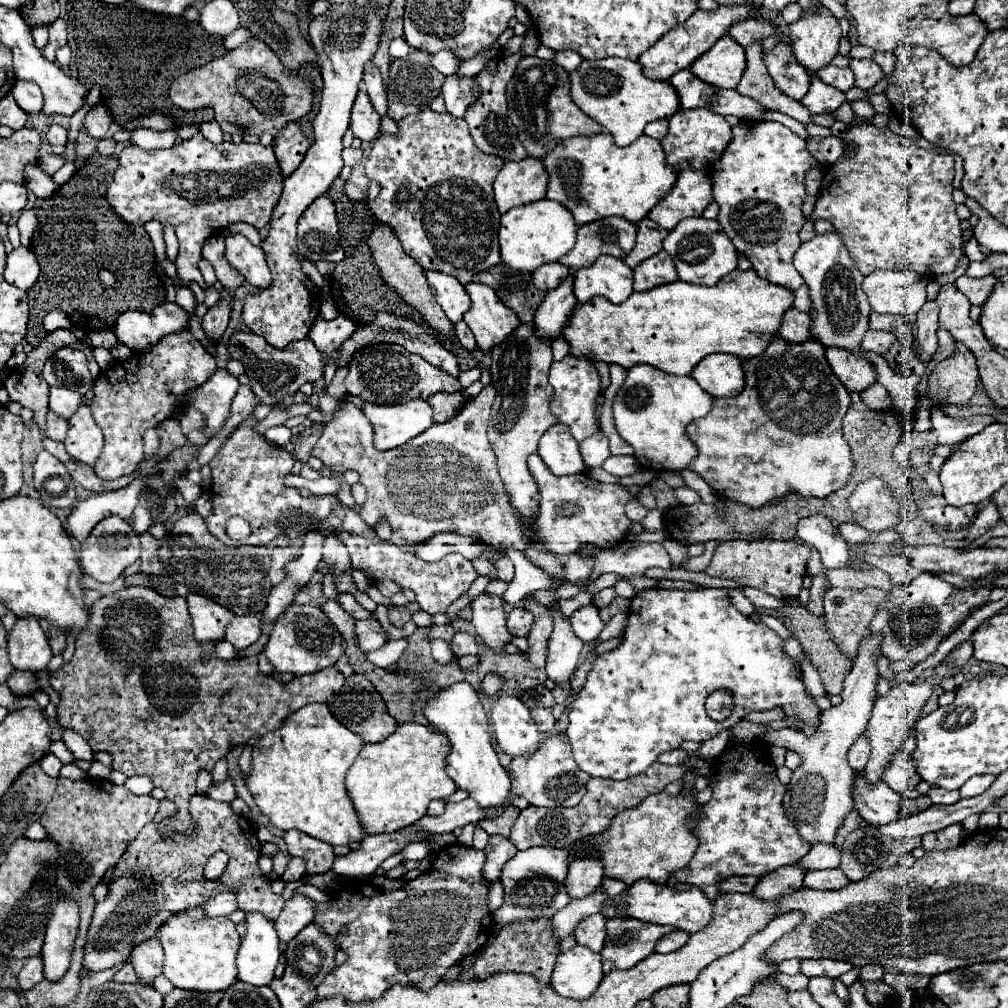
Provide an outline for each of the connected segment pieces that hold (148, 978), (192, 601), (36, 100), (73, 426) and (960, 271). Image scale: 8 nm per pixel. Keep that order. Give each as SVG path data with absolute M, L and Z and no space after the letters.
M157 937L145 939L137 947L133 947L129 961L135 967L135 973L139 975L143 985L151 985L153 979L161 973L161 959L163 959L163 949Z
M189 593L187 603L189 603L191 619L193 619L195 637L199 641L223 641L225 625L235 615L229 609L221 607L219 603L197 593Z
M17 81L11 89L11 95L15 97L17 105L33 115L33 113L41 113L41 103L43 103L43 95L41 89L33 83L33 81Z
M81 405L69 417L69 431L63 443L65 443L67 453L73 459L87 465L95 463L97 453L101 453L101 447L103 447L103 433L93 421L89 405Z
M964 250L962 258L956 269L949 274L932 277L927 284L927 297L929 300L935 300L936 296L943 285L953 284L961 275L964 275L969 265Z

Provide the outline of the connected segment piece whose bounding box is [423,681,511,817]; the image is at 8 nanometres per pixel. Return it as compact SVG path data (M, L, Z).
M467 681L453 683L445 689L439 689L423 707L423 715L433 727L433 731L447 737L451 749L447 755L445 771L455 781L459 789L469 791L469 797L477 799L477 803L493 815L501 815L503 801L509 795L511 779L503 765L499 763L499 757L491 745L491 731L489 731L489 719L483 711L483 705L479 701L479 693L475 687Z

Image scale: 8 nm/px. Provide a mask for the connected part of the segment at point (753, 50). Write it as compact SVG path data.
M753 41L749 47L745 47L745 53L747 53L747 69L745 69L741 81L739 81L739 85L735 89L745 97L755 99L763 107L787 113L793 119L801 121L801 123L809 123L811 113L807 111L807 107L803 107L799 101L789 99L787 95L781 95L773 87L773 81L769 79L769 73L765 71L761 43Z

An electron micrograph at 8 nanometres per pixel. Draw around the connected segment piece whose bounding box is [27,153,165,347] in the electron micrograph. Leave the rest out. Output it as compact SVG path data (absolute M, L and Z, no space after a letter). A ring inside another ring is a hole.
M99 153L91 155L81 169L75 171L75 175L57 189L57 193L43 201L35 201L35 215L39 219L37 229L31 239L31 251L37 255L41 275L27 291L29 295L29 329L27 329L27 341L33 341L31 345L35 347L39 339L43 337L41 331L41 319L53 311L59 309L63 311L73 327L83 329L83 331L97 331L97 329L111 329L113 321L121 311L127 309L139 309L139 311L153 311L157 305L165 301L165 287L163 281L155 275L155 251L153 243L147 235L147 231L139 225L131 233L119 219L113 215L113 211L107 205L105 193L107 193L107 169L117 169L117 159L115 157L101 157ZM107 269L111 273L117 273L117 283L115 287L105 287L99 283L99 271Z

